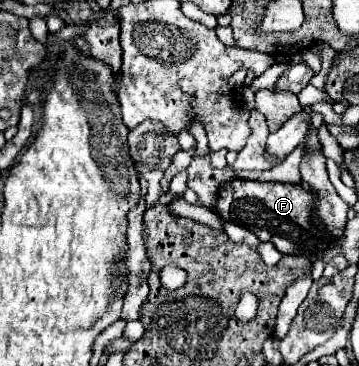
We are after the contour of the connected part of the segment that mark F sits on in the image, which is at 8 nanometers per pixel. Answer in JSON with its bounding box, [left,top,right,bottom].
[213,180,331,256]

